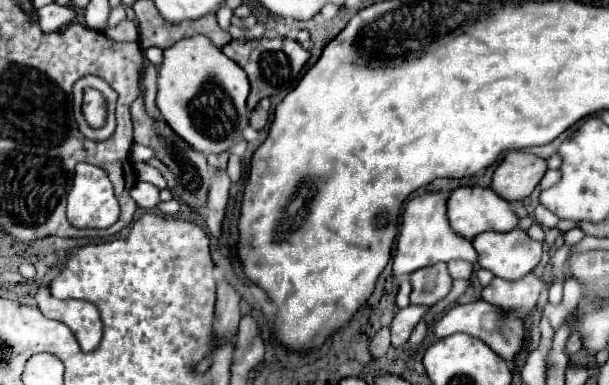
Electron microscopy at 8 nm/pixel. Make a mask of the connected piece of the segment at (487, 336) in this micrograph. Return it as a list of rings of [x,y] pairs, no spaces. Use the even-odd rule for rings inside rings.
[[[478,299],[478,301],[472,301],[472,303],[466,303],[466,305],[454,305],[450,307],[444,317],[440,317],[438,321],[432,323],[432,329],[434,329],[434,335],[438,339],[442,337],[448,337],[452,333],[468,333],[472,337],[478,337],[482,339],[490,349],[494,349],[502,359],[506,359],[508,363],[514,363],[516,357],[520,355],[520,351],[526,347],[526,327],[524,327],[524,321],[516,315],[506,315],[504,311],[500,311],[498,307],[486,303],[484,299]]]

